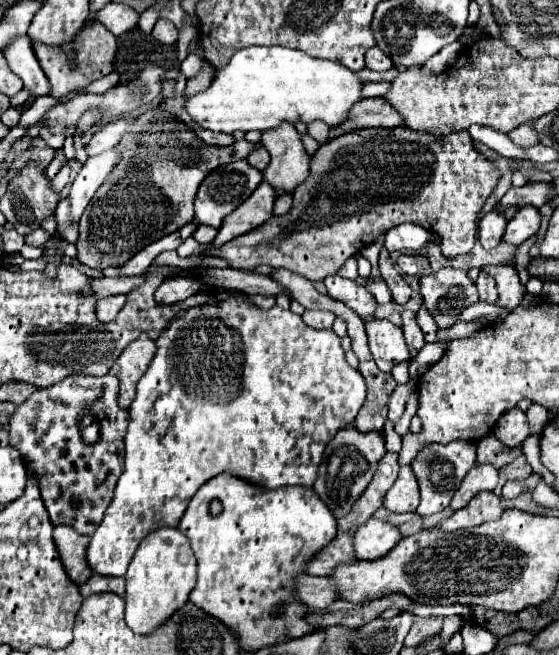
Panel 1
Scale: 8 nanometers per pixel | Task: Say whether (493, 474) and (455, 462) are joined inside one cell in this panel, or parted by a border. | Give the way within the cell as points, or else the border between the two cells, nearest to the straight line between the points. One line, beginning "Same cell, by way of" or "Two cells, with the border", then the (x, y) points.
Two cells, with the border (449, 506), (453, 495), (461, 486), (461, 481), (476, 464)

